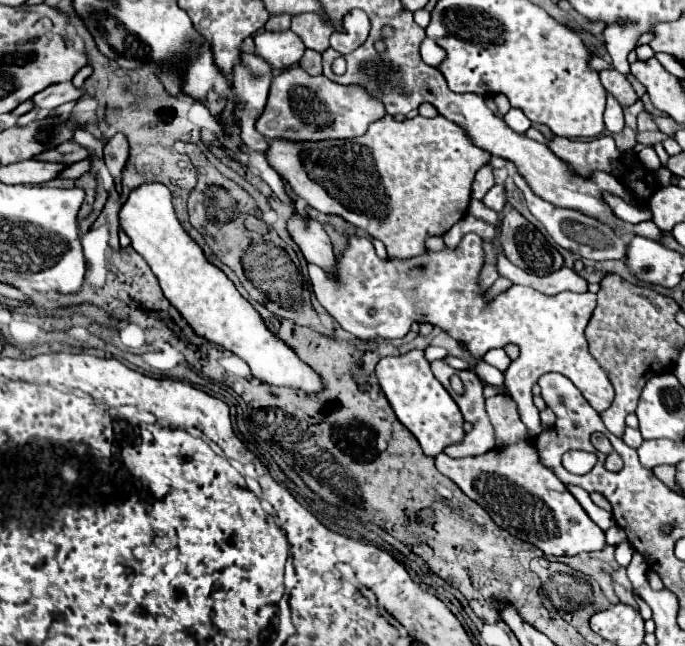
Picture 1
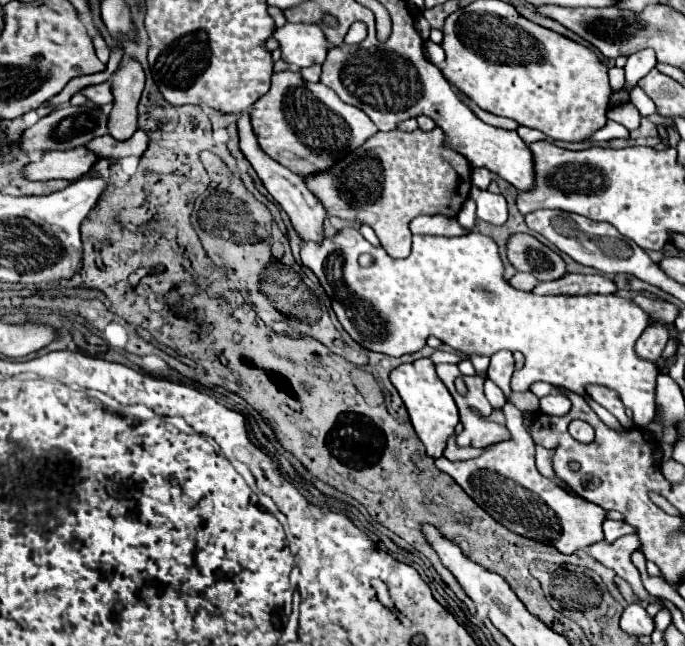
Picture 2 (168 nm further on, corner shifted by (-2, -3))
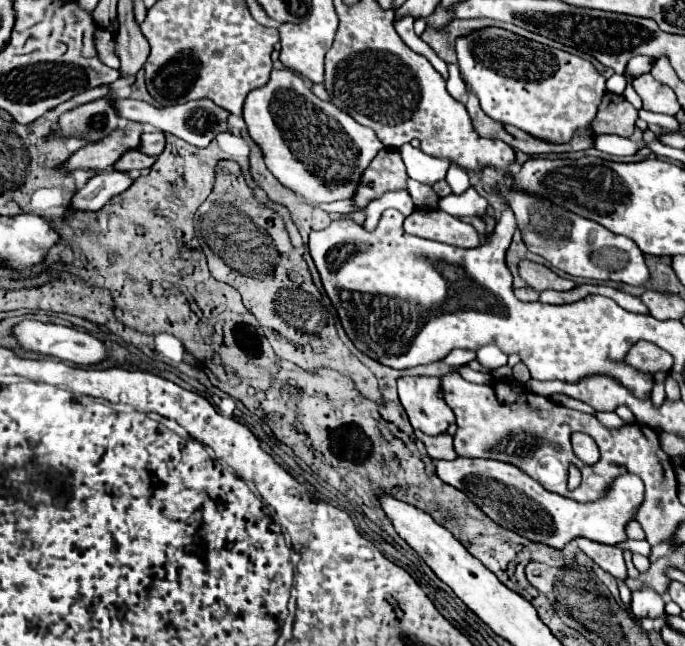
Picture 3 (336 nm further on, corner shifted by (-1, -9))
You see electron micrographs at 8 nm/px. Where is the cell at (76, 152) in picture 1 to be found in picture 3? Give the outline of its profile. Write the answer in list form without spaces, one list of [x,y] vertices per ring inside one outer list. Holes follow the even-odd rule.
[[[162,131],[156,133],[144,133],[142,135],[142,147],[140,151],[146,155],[160,155],[160,151],[164,149],[166,143],[166,135]]]

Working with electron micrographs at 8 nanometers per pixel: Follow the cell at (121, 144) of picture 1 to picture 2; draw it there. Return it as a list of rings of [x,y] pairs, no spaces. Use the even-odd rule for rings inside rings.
[[[133,59],[125,67],[119,67],[113,79],[113,111],[109,119],[109,135],[117,141],[129,139],[138,129],[137,103],[145,85],[145,73]]]

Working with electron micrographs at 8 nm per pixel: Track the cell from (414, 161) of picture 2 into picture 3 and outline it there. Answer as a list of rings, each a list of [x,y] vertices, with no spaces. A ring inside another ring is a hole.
[[[382,149],[362,175],[352,201],[358,207],[366,207],[372,199],[382,197],[386,191],[398,191],[406,187],[406,167],[396,149]]]

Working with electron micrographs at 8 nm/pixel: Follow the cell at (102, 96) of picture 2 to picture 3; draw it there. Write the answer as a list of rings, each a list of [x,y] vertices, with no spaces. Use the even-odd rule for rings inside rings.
[[[116,97],[114,99],[114,107],[118,111],[118,115],[122,119],[130,119],[130,121],[140,121],[140,123],[150,123],[154,125],[156,129],[164,131],[164,133],[170,133],[170,135],[176,135],[180,139],[184,139],[186,143],[192,143],[196,147],[208,147],[210,141],[218,135],[218,133],[224,133],[228,131],[228,111],[218,107],[214,101],[210,99],[196,99],[196,101],[190,101],[190,103],[182,103],[182,105],[174,105],[174,107],[154,107],[154,105],[148,105],[144,101],[136,101],[136,99],[120,99]]]

